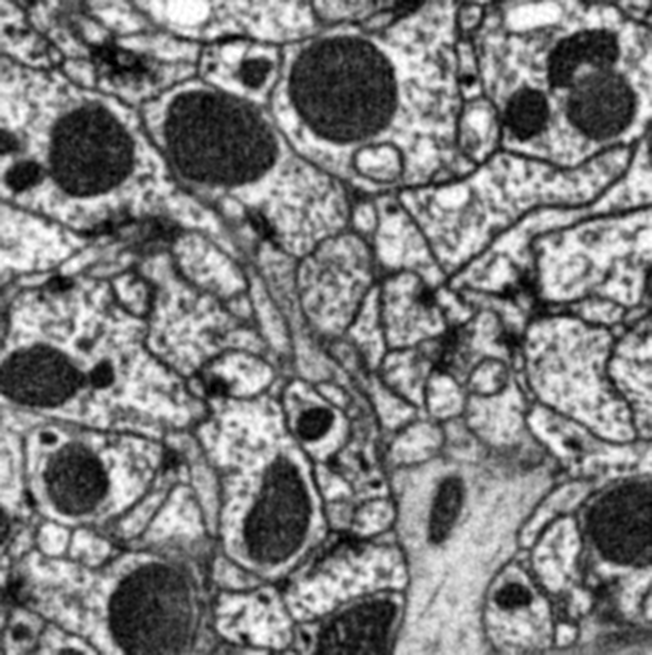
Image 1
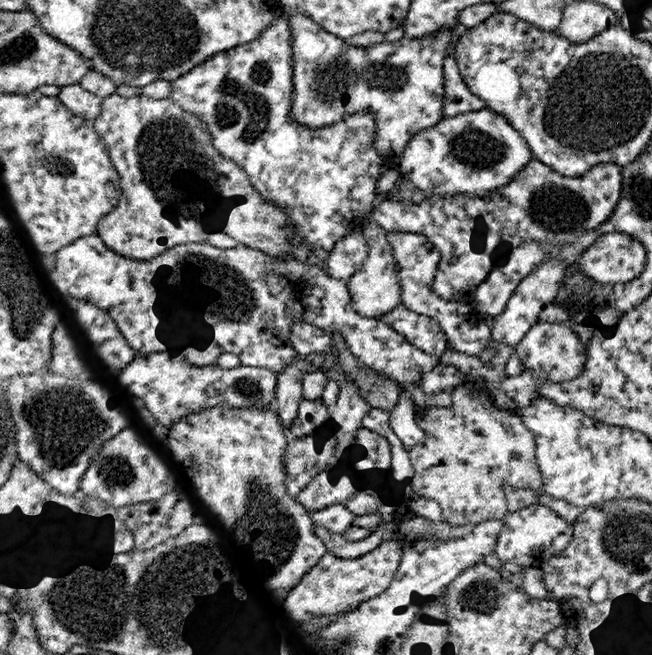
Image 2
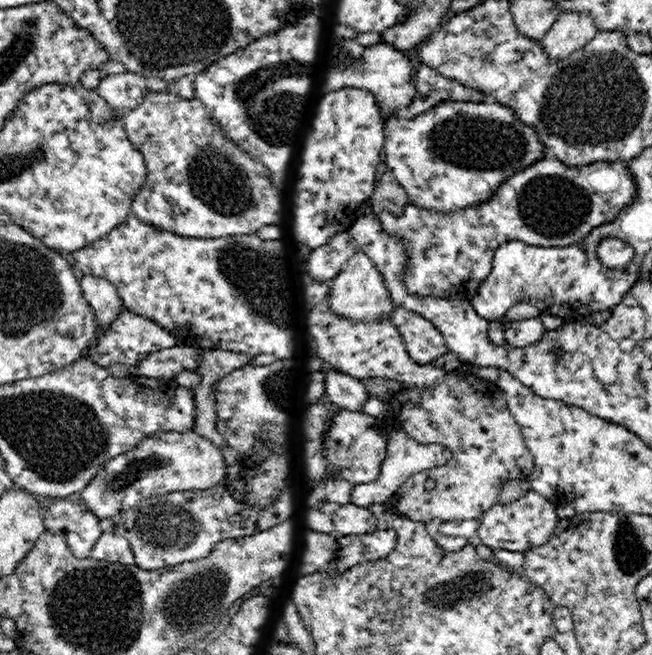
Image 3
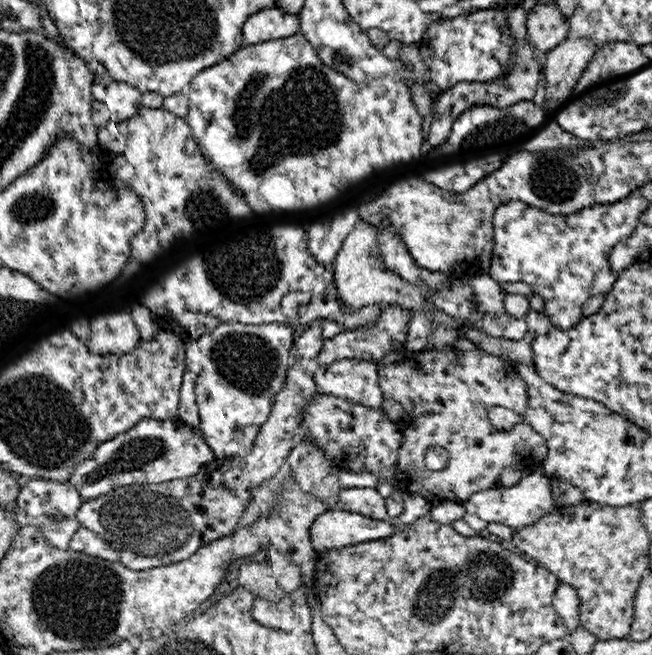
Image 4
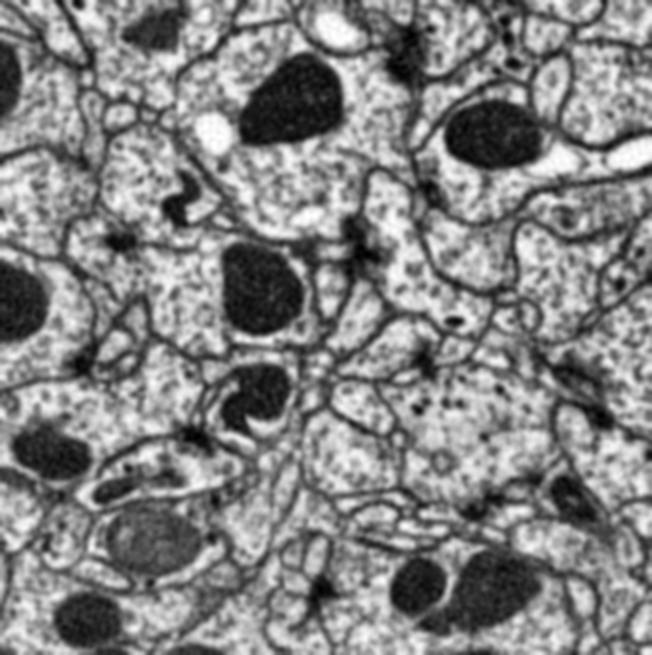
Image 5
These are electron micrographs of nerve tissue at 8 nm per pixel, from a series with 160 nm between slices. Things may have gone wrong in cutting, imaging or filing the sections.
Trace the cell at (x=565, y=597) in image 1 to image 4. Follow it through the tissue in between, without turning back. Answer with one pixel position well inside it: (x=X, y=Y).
(x=531, y=500)

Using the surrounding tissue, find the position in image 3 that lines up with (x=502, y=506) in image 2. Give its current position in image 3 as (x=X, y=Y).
(x=500, y=497)

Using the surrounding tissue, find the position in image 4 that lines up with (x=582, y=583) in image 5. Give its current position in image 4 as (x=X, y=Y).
(x=577, y=575)

